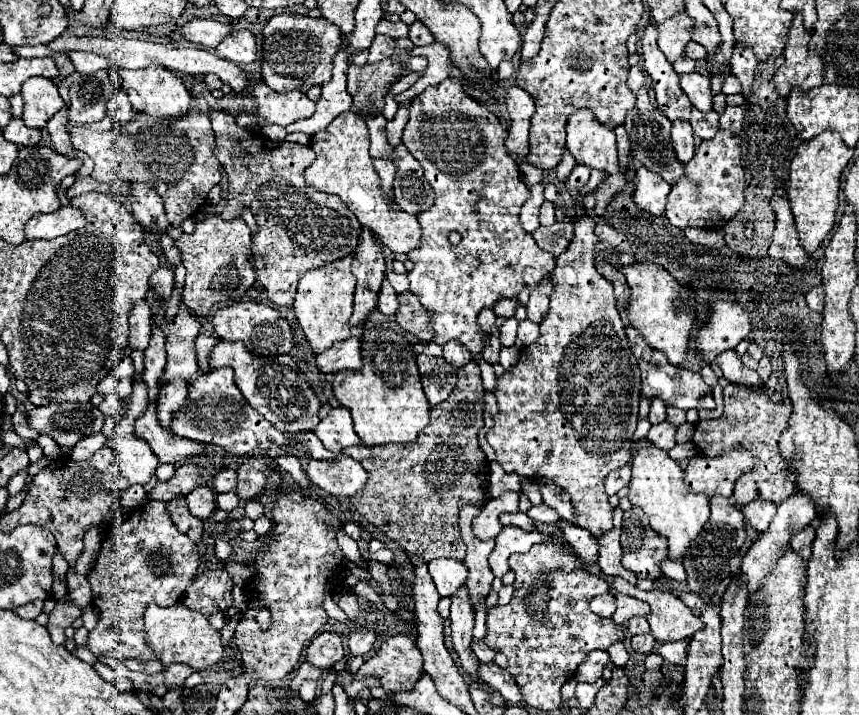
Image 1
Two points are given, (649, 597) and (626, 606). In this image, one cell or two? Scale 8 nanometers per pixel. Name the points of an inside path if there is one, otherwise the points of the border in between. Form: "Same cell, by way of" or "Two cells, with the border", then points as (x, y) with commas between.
Two cells, with the border (617, 593), (636, 597), (639, 601), (644, 602), (650, 608), (650, 612), (646, 616)

